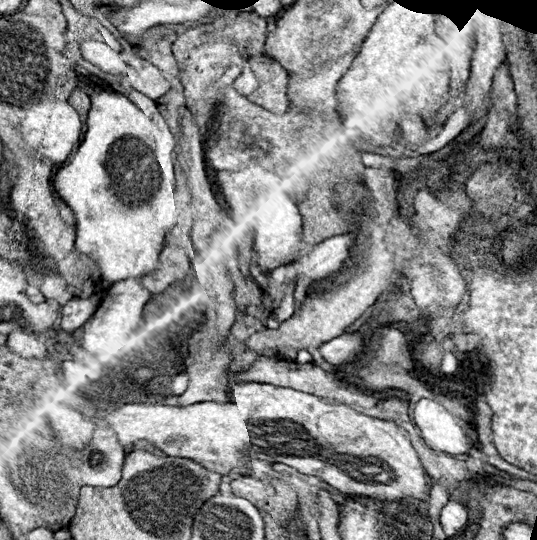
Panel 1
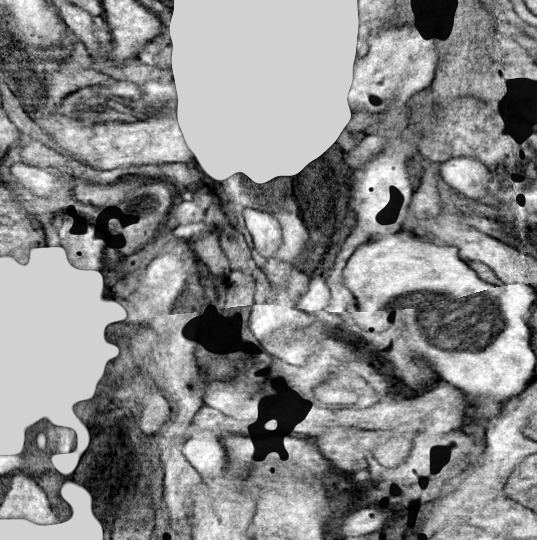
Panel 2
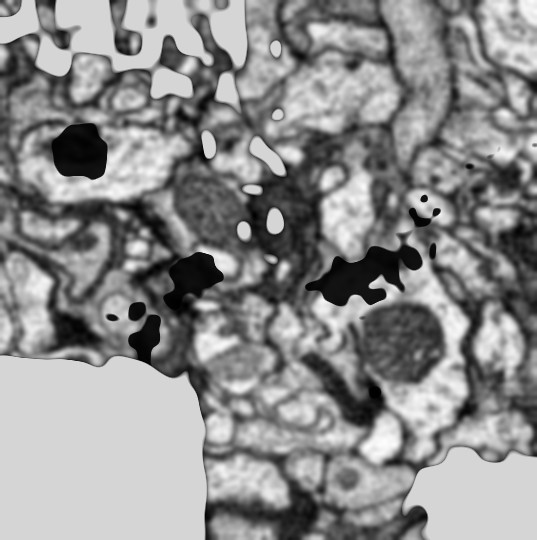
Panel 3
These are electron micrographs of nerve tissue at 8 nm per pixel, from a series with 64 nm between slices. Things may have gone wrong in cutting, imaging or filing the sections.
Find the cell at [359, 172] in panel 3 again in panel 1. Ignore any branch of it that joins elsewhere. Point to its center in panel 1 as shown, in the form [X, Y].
[121, 304]

